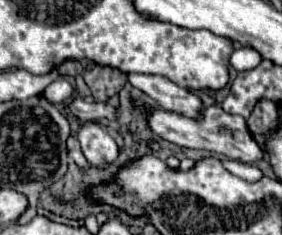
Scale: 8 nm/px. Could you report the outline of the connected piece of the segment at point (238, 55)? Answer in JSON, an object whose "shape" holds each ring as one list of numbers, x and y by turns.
{"shape":[[239,47,233,51,231,55,231,65,237,69,237,71,249,71,249,69,255,69,259,63,261,63,261,55,255,51,255,49,249,49,249,47]]}

